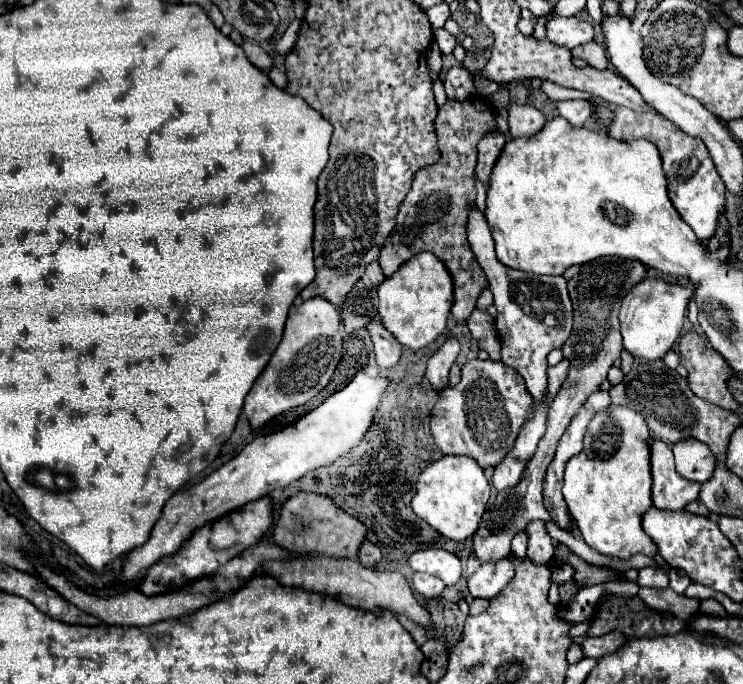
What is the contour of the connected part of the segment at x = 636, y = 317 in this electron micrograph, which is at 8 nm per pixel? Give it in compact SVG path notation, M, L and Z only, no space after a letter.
M657 278L641 280L631 292L627 292L621 304L619 322L621 322L623 348L629 350L635 358L645 358L645 360L663 358L673 348L675 340L681 336L689 298L691 298L691 284L687 286L669 282L665 284L663 280Z

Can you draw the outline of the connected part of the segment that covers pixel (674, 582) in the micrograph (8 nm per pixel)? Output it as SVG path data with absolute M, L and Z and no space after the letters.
M671 570L669 572L669 586L677 592L677 594L685 594L685 590L687 590L687 586L691 584L691 580L689 580L689 576L683 572L683 570Z

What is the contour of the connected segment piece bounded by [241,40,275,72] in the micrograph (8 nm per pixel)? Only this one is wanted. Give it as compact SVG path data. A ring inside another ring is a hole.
M245 40L241 46L243 46L247 58L249 58L257 68L261 68L263 72L267 72L267 70L271 70L271 68L275 66L275 56L273 56L273 52L269 52L267 48L263 48L263 46L255 44L255 42L249 42L249 40Z

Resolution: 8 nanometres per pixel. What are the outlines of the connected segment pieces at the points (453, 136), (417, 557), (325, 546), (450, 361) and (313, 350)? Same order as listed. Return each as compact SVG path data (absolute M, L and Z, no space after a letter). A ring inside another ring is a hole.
M479 96L463 102L447 98L447 102L439 108L435 130L441 148L441 160L415 174L413 186L399 208L397 226L391 232L391 236L385 240L379 256L379 264L385 274L397 272L401 264L405 264L411 256L419 254L421 250L429 250L435 256L439 256L453 276L455 304L451 314L455 316L457 322L465 322L471 316L479 294L485 288L489 288L487 276L479 266L479 262L475 260L475 254L467 240L467 216L477 196L475 190L477 142L485 134L497 130L493 112L483 110L481 102L485 100Z
M439 548L419 550L411 556L409 564L415 572L433 574L441 578L447 586L457 584L461 578L461 560L447 550L439 550Z
M297 492L283 506L281 516L273 528L275 542L295 554L321 552L335 558L355 558L363 544L367 528L347 512L343 512L329 496L315 492Z
M447 340L439 352L435 352L427 362L427 380L431 382L431 388L435 392L441 392L449 386L449 368L455 364L455 358L459 354L459 342Z
M311 298L291 306L283 340L245 398L243 412L247 414L253 428L263 426L265 422L295 406L307 404L327 386L343 356L343 340L331 340L337 338L339 330L341 316L327 300Z

